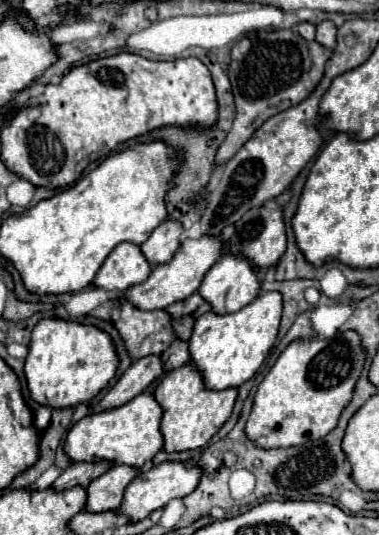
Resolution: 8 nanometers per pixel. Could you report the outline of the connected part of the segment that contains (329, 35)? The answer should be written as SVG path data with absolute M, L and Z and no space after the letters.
M323 20L321 24L317 24L317 36L315 36L315 40L319 44L323 44L325 48L333 50L335 48L335 32L337 32L335 24L331 20Z

